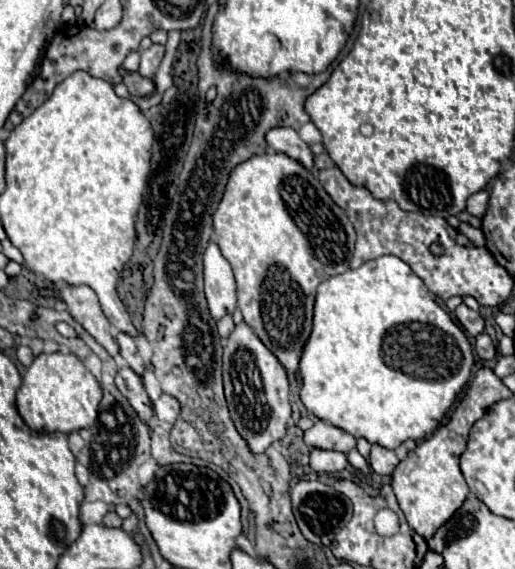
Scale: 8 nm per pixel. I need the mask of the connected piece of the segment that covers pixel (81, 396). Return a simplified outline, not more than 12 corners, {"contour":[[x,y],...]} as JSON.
{"contour":[[67,352],[39,354],[17,410],[35,432],[97,420],[101,386]]}

